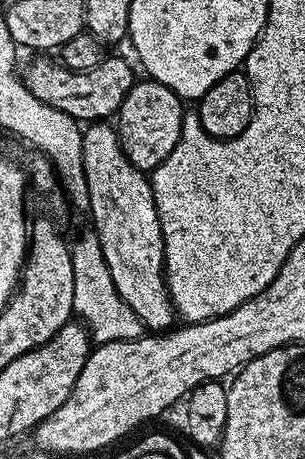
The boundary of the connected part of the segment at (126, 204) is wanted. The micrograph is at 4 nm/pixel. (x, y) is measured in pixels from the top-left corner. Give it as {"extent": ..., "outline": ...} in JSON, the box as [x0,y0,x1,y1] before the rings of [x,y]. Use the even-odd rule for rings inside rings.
{"extent":[82,123,174,331],"outline":[[[92,123],[83,130],[82,165],[85,167],[86,186],[89,187],[88,209],[92,225],[96,228],[95,240],[102,263],[114,279],[118,295],[138,315],[141,326],[148,331],[167,331],[173,328],[174,306],[168,296],[168,283],[164,275],[164,236],[160,230],[160,216],[154,203],[152,182],[145,170],[134,167],[120,146],[120,134],[108,123]]]}

